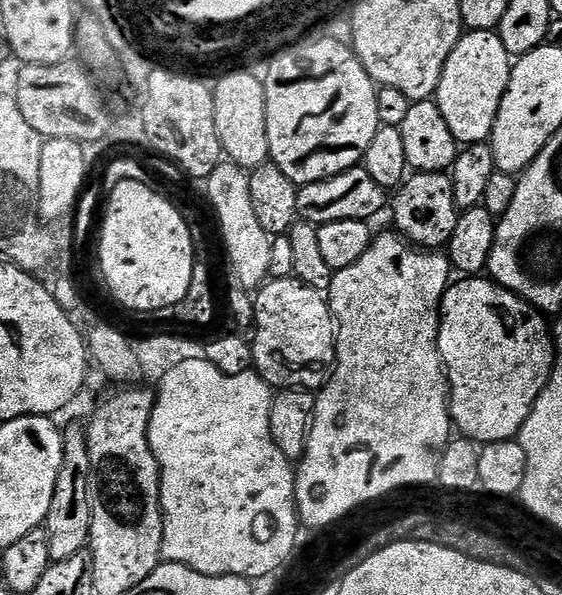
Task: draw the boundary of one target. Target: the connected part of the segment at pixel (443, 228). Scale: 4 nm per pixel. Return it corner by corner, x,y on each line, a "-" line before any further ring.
413,172
400,181
393,194
391,208
393,204
393,224
398,228
396,231
418,249
444,249
455,230
459,215
459,209
453,202
452,179
445,172

